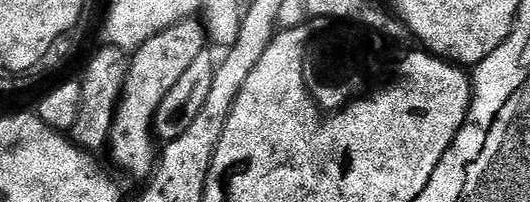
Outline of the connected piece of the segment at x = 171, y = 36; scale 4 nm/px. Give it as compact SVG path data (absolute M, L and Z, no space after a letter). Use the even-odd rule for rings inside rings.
M200 20L177 21L144 41L132 54L129 74L121 92L121 100L117 103L107 146L107 153L113 156L114 163L127 176L141 177L140 179L153 176L153 167L159 156L158 146L153 146L153 120L159 111L159 103L167 99L167 91L171 91L171 87L179 83L181 76L187 72L187 66L199 54L206 52L205 37L207 41L207 30Z

